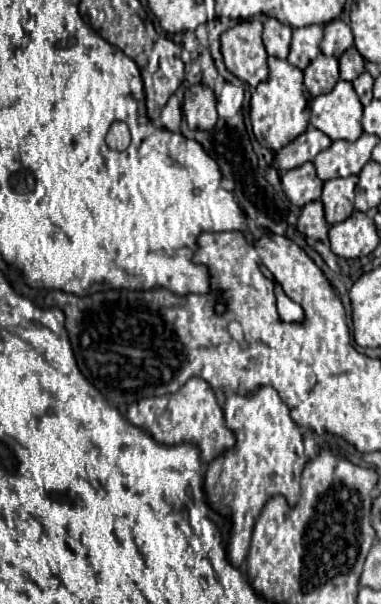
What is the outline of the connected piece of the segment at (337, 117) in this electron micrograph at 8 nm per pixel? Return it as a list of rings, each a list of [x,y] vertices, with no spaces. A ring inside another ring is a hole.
[[[338,81],[330,93],[312,99],[310,123],[330,139],[356,141],[362,135],[362,103],[348,81]]]

